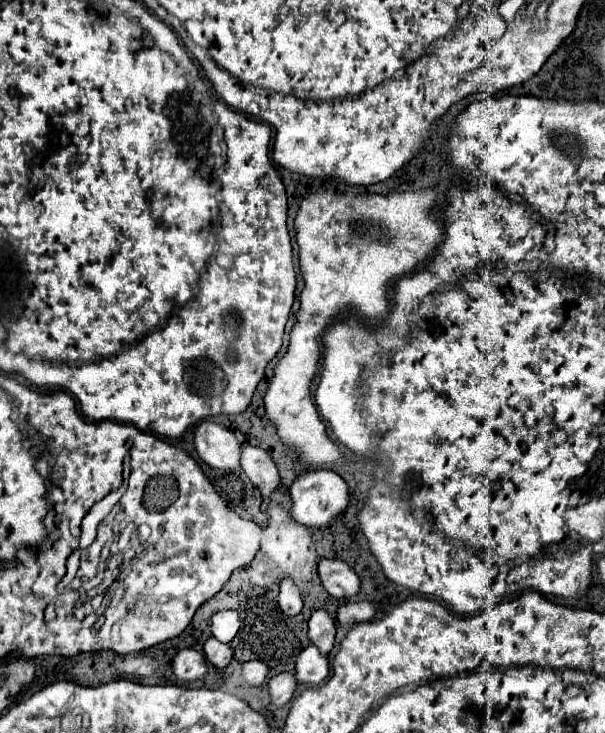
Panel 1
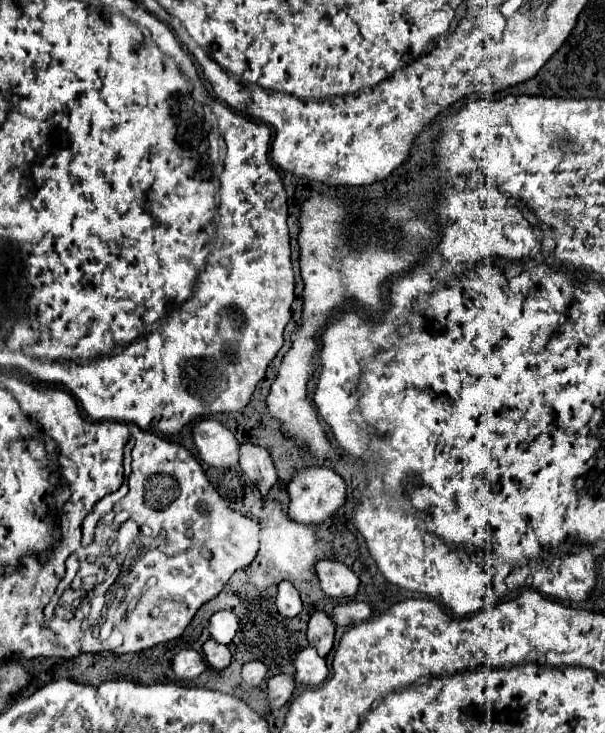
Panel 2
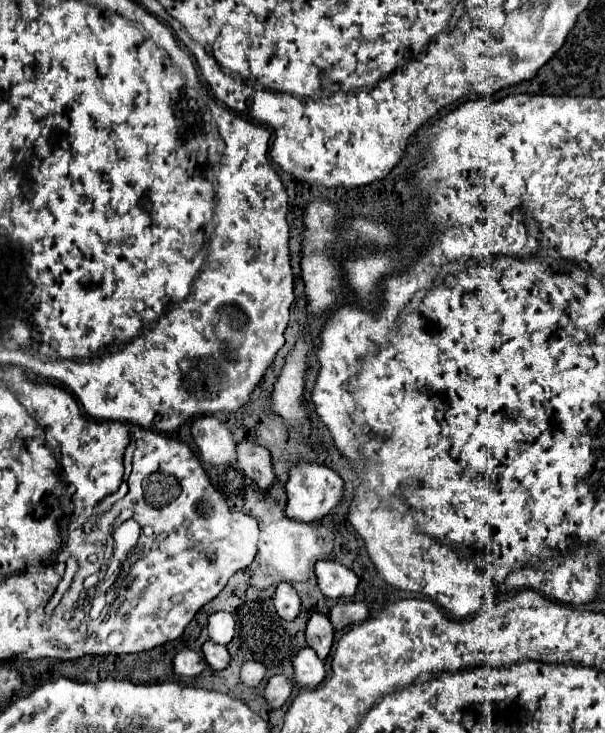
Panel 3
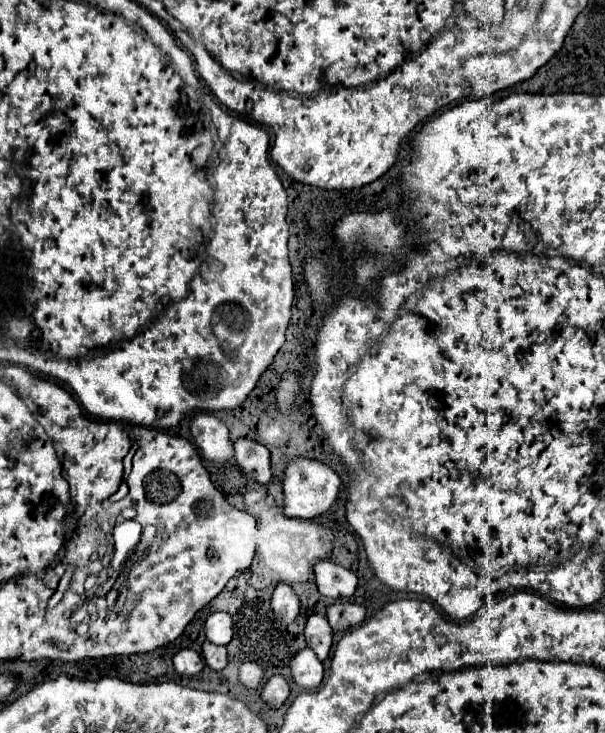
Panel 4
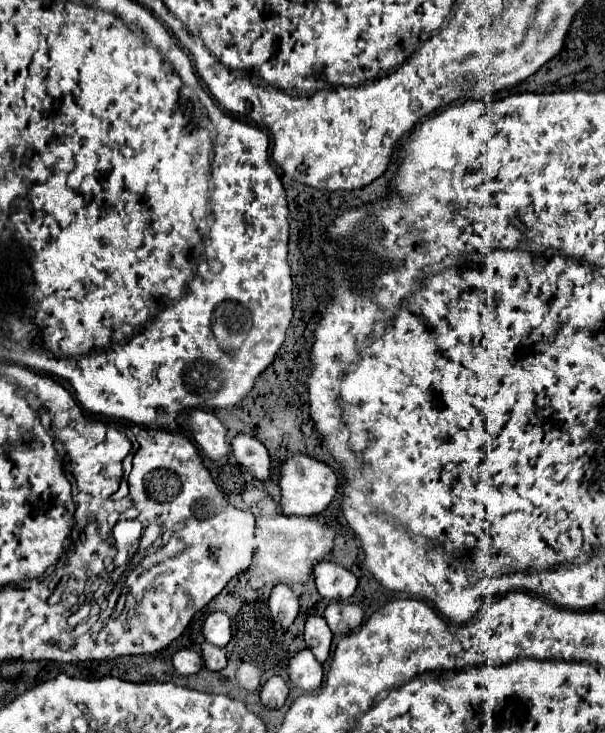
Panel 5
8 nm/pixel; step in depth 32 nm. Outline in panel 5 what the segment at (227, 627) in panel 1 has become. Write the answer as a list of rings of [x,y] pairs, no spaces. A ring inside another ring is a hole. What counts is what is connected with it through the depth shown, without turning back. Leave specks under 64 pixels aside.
[[[212,612],[204,622],[204,638],[214,646],[226,646],[232,638],[232,624],[224,612]]]

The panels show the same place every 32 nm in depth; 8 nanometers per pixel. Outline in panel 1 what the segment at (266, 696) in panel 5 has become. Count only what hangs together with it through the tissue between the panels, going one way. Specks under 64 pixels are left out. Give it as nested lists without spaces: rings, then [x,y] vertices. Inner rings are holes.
[[[282,672],[274,678],[270,678],[268,682],[268,690],[270,690],[270,698],[272,698],[272,704],[276,706],[284,706],[286,702],[292,700],[294,692],[296,692],[296,678],[292,672]]]

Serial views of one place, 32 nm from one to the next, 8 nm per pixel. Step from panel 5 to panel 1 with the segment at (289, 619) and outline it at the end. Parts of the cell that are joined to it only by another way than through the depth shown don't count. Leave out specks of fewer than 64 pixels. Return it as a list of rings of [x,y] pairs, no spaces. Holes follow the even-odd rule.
[[[284,578],[280,582],[278,604],[280,604],[280,610],[288,616],[296,616],[302,610],[302,596],[300,596],[300,590],[292,578]]]

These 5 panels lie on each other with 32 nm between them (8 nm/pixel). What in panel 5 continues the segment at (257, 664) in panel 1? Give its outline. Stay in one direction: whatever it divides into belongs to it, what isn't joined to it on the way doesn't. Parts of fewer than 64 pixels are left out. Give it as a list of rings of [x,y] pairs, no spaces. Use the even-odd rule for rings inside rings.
[[[242,664],[236,674],[238,682],[246,690],[256,690],[260,686],[260,668],[254,664]]]

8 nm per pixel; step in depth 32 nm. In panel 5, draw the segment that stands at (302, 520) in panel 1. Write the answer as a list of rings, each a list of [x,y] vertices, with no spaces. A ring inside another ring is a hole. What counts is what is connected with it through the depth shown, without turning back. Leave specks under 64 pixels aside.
[[[296,454],[296,456],[290,456],[282,466],[280,488],[282,488],[282,512],[286,516],[306,516],[308,518],[308,516],[316,516],[324,512],[330,506],[338,490],[338,476],[324,462],[318,462],[310,456]]]

